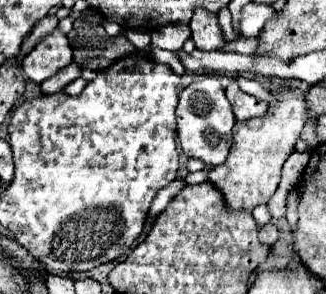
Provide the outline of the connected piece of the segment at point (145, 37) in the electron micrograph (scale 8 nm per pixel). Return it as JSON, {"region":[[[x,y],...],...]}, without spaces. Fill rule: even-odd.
{"region":[[[133,29],[133,31],[127,31],[125,35],[127,35],[127,39],[129,39],[137,49],[145,49],[145,47],[151,45],[151,35],[149,35],[149,33],[143,33],[143,31],[139,31],[139,29],[137,29],[137,31],[135,31],[135,29]]]}

